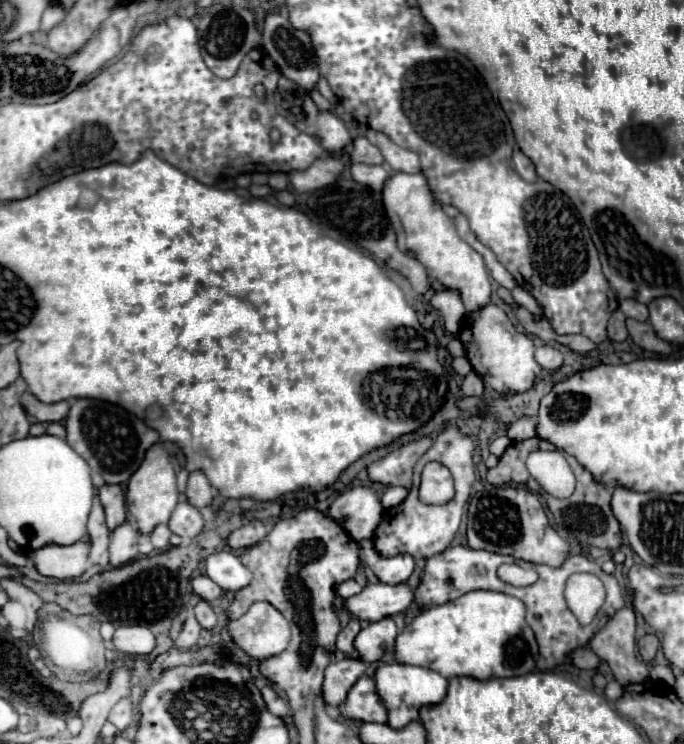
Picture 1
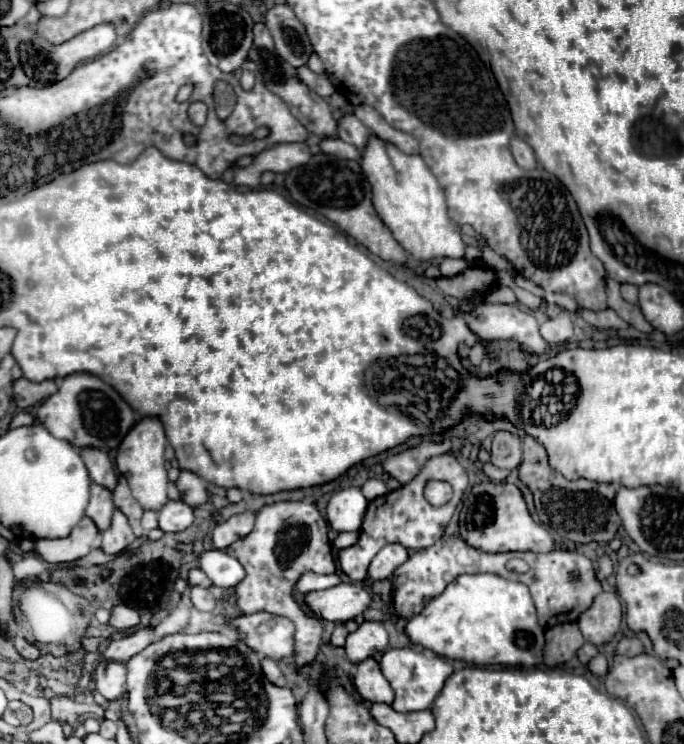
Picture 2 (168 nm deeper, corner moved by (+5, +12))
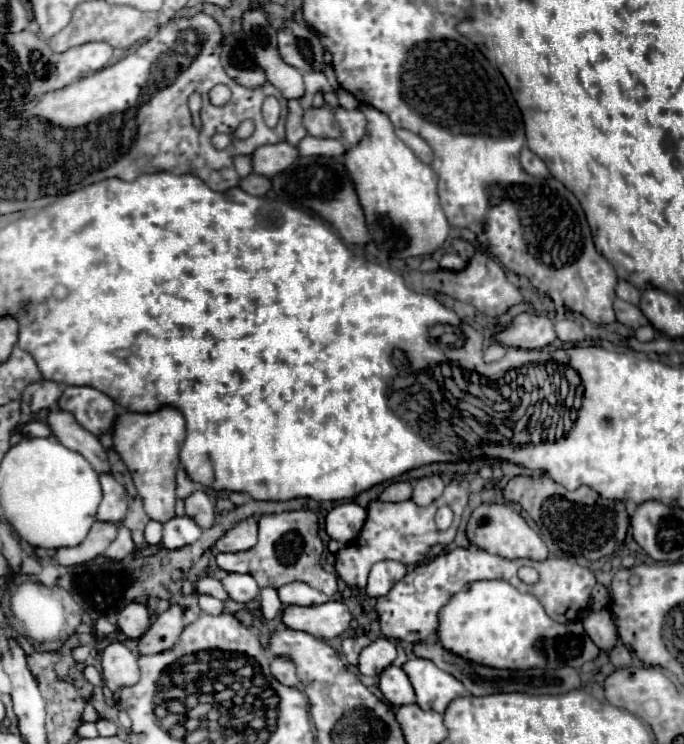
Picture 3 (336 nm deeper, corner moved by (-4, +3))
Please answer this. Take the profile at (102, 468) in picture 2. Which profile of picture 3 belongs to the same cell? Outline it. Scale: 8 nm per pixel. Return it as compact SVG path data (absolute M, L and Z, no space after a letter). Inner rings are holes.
M60 409L50 411L48 425L50 425L52 433L56 435L56 439L64 447L80 453L98 475L110 473L108 453L102 447L102 443L96 437L92 437L92 433L88 433L86 429L80 429L80 425L76 425L76 421L72 421L70 413L60 413Z

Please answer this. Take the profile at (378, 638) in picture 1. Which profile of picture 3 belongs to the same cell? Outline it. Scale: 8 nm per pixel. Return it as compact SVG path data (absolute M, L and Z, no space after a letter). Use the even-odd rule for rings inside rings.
M376 639L360 651L358 669L362 675L378 675L396 659L396 647L388 639Z

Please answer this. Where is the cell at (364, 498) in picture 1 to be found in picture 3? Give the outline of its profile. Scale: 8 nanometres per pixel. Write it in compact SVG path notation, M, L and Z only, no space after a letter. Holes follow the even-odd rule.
M342 503L338 507L334 507L328 517L326 517L326 533L340 541L340 543L352 543L362 527L364 521L368 517L368 509L358 505L358 503Z

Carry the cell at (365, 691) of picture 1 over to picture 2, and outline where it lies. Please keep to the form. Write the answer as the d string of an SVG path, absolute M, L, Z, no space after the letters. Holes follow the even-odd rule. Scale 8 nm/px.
M367 658L357 666L355 674L355 688L363 700L369 702L385 702L391 704L395 698L395 692L389 684L389 680L383 676L381 666L375 658Z

